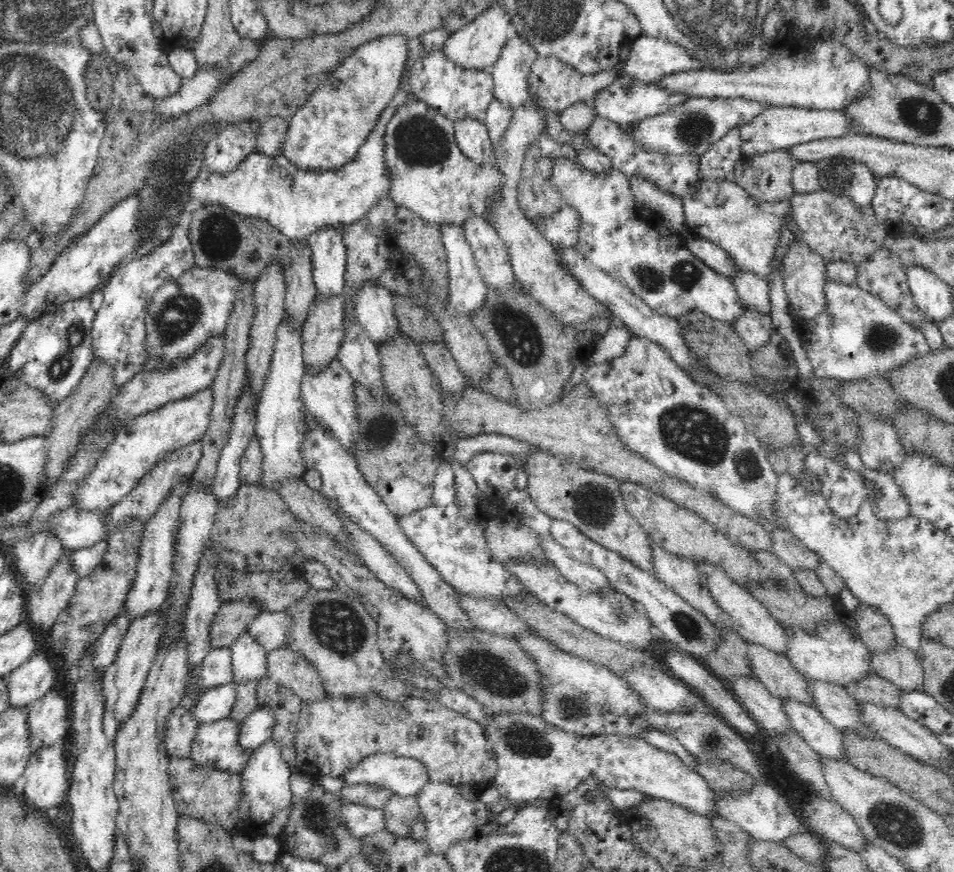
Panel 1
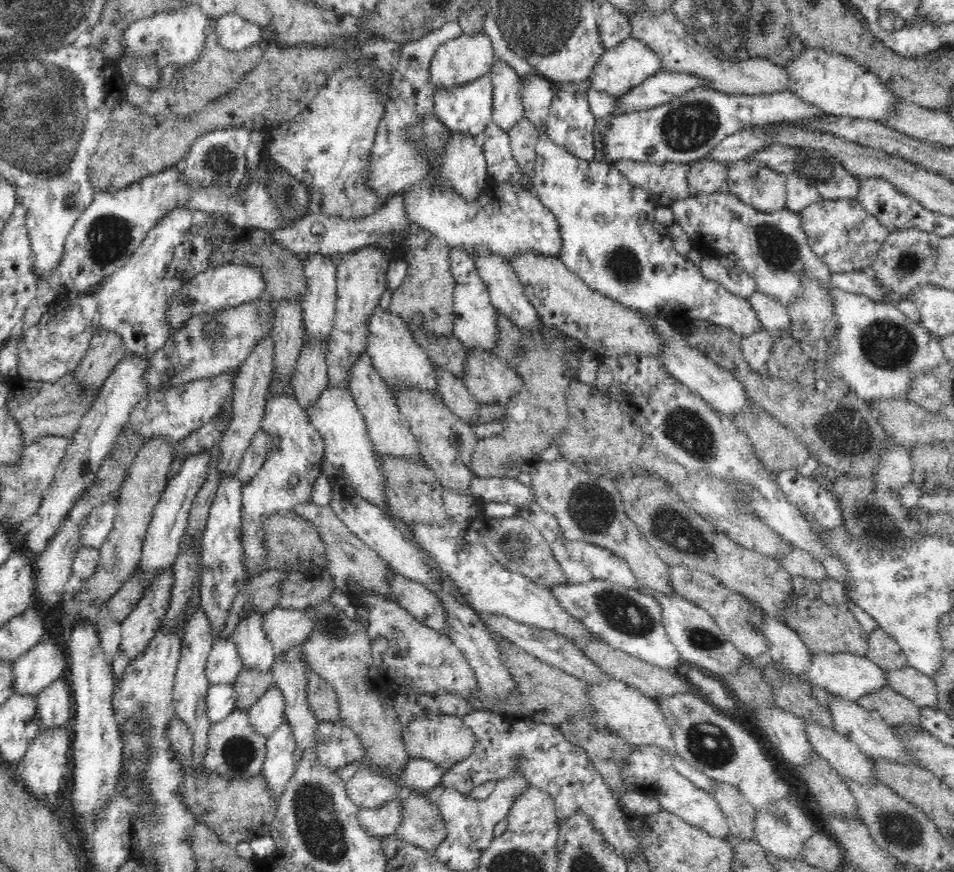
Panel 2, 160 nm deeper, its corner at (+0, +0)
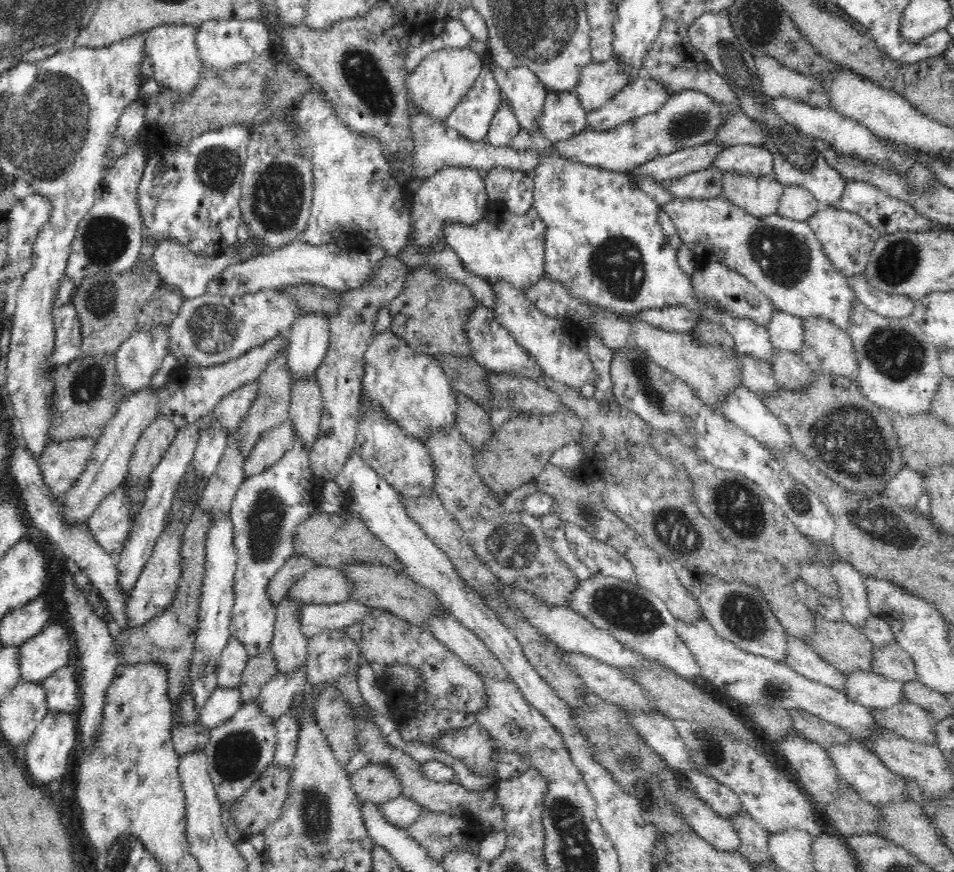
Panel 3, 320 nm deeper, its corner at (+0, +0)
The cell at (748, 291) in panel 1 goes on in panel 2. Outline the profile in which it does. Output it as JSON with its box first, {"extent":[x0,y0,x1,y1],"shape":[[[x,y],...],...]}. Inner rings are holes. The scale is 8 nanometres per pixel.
{"extent":[747,292,791,341],"shape":[[[757,292],[747,301],[756,311],[756,316],[760,319],[763,329],[772,335],[776,341],[778,338],[784,338],[791,334],[791,320],[782,303]]]}

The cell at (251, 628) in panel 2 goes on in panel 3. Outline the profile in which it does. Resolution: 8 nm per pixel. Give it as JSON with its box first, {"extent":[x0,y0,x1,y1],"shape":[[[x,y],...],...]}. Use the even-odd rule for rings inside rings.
{"extent":[230,434,318,657],"shape":[[[295,434],[292,448],[274,466],[263,473],[246,477],[231,504],[237,569],[234,577],[235,599],[230,633],[238,638],[249,657],[271,650],[276,622],[276,607],[268,599],[268,582],[296,552],[296,528],[318,512],[312,497],[310,448]]]}

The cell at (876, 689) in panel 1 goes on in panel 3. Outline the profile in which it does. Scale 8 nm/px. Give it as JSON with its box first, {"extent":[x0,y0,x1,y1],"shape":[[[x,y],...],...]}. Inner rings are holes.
{"extent":[870,701,936,745],"shape":[[[903,701],[888,709],[870,709],[880,727],[912,742],[934,745],[936,719],[919,705]]]}

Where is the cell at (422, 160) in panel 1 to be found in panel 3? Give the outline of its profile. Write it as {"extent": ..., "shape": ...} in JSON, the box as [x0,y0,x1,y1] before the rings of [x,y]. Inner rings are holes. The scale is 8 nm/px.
{"extent":[445,203,546,294],"shape":[[[492,203],[484,221],[464,226],[460,223],[445,227],[446,244],[456,252],[463,265],[488,283],[508,281],[526,294],[526,290],[544,276],[546,226],[534,207],[526,215],[516,215],[503,203]]]}

